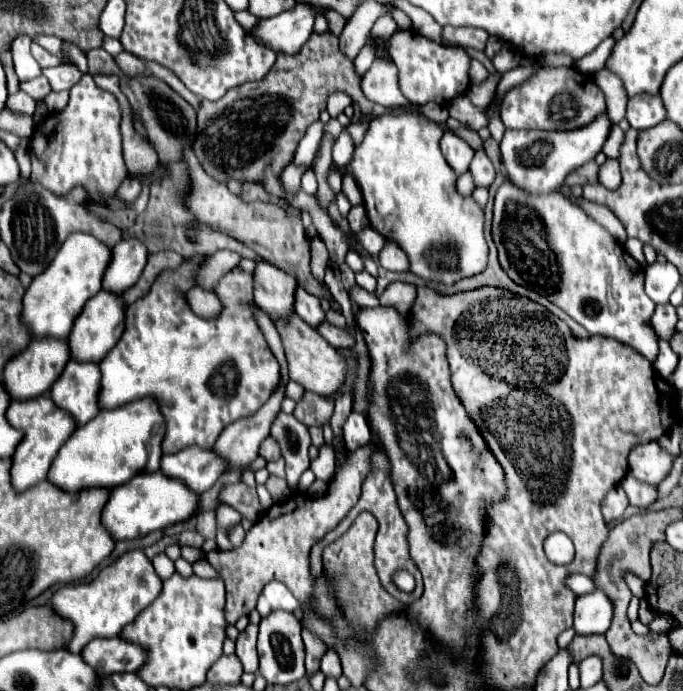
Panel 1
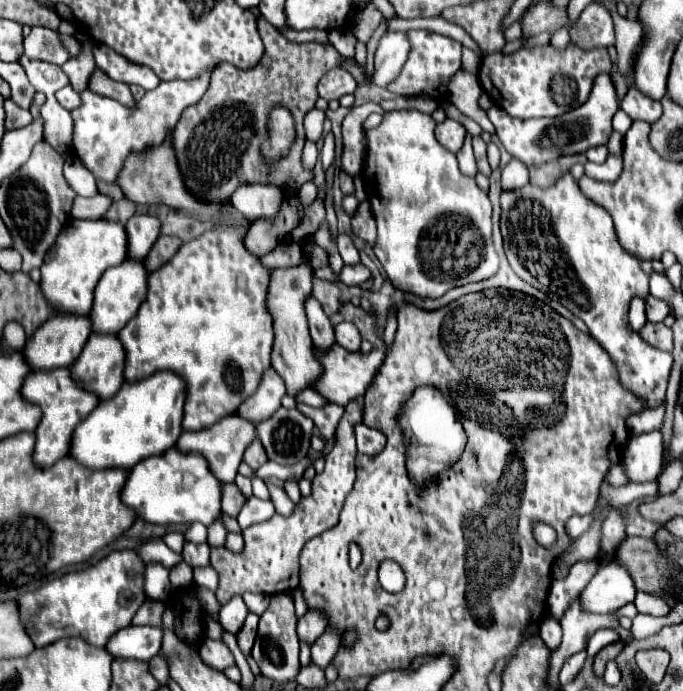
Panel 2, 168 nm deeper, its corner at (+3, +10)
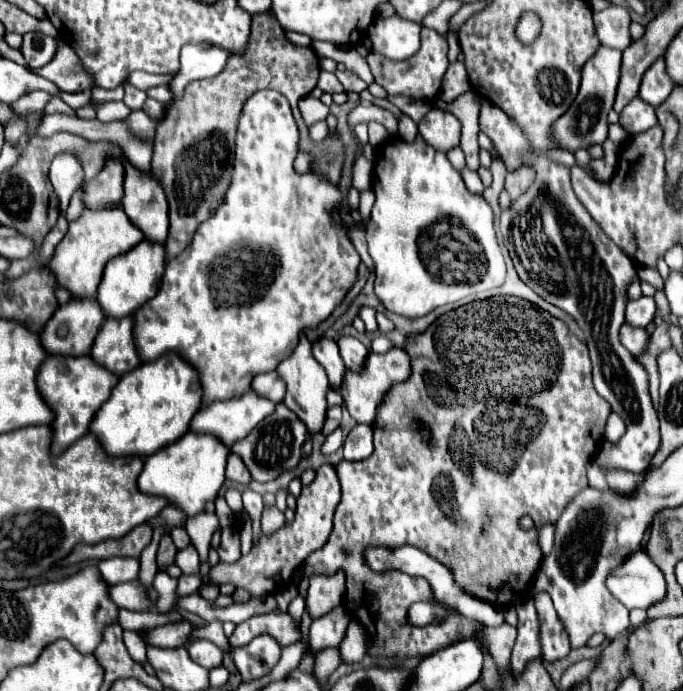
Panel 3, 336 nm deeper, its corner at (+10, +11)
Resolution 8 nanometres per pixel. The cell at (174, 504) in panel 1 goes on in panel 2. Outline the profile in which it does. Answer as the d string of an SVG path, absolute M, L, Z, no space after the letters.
M177 448L167 450L165 454L159 456L149 456L145 460L141 460L139 464L135 464L135 468L131 468L127 482L121 490L121 502L125 506L129 506L137 518L151 522L151 524L193 524L193 522L201 522L205 526L209 526L217 514L221 512L221 484L219 480L211 474L207 460L199 454L181 454Z

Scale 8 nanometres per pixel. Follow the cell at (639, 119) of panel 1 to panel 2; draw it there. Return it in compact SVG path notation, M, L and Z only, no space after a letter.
M629 88L621 108L633 118L633 120L645 120L649 124L653 124L659 116L661 116L661 104L649 96L645 96L643 92L639 92L637 88Z

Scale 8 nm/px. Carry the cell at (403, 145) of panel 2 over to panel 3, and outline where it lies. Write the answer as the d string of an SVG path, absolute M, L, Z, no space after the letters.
M400 137L388 139L384 145L376 147L372 189L376 193L376 203L366 225L366 239L376 265L374 289L388 311L416 319L442 305L504 283L506 263L496 241L492 209L482 195L472 195L464 187L460 173L442 151L428 147L420 137L414 143L406 143Z

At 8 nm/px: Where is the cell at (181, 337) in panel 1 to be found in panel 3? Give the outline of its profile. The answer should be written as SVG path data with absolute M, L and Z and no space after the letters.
M256 91L244 103L242 113L238 117L238 133L236 133L236 147L234 147L234 173L232 173L230 187L224 195L224 203L220 205L220 209L216 209L216 213L208 221L204 221L198 227L194 239L192 239L192 245L188 249L184 249L184 253L180 253L180 257L172 259L166 265L166 273L162 277L162 285L160 285L160 291L156 293L156 297L152 297L148 303L144 303L134 313L134 319L136 319L134 339L136 339L136 347L138 347L142 361L154 361L160 355L164 355L166 351L176 351L180 357L184 357L190 365L194 365L198 369L202 389L204 389L204 397L202 397L204 405L218 401L218 399L224 401L224 399L240 397L240 393L250 389L250 381L254 375L274 371L280 361L284 361L286 357L292 355L294 347L300 341L300 335L310 329L316 329L322 321L326 321L330 317L330 313L344 301L346 293L352 289L352 285L358 279L360 255L356 253L356 249L348 237L348 231L344 227L338 227L332 217L334 211L340 211L344 197L338 191L338 187L332 185L326 177L322 177L318 173L298 175L294 171L298 143L300 143L300 133L298 133L298 127L296 127L296 121L292 117L286 97L276 91Z

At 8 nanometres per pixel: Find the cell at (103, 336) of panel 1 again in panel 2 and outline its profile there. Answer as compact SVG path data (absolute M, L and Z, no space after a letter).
M125 260L115 268L105 270L101 276L97 288L95 288L95 298L93 298L93 308L89 312L91 328L95 334L119 334L119 330L137 314L141 302L145 300L145 290L147 290L147 272L143 262L135 260Z

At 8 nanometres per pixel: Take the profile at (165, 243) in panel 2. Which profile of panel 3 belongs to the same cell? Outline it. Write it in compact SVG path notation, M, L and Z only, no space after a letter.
M262 13L252 17L246 49L240 55L232 55L220 75L192 81L192 85L184 91L184 97L166 111L166 117L156 127L152 171L160 177L170 203L170 235L166 239L170 259L178 257L192 243L198 225L206 221L224 201L232 175L238 115L242 113L246 99L260 89L280 91L288 99L300 129L300 151L314 155L316 161L312 171L322 173L338 185L344 167L344 145L338 131L332 131L332 137L316 143L308 137L308 127L298 111L298 101L316 87L318 73L318 55L310 47L290 43L274 13Z

